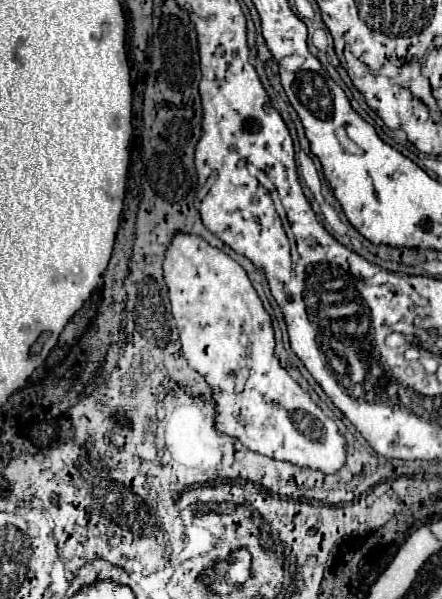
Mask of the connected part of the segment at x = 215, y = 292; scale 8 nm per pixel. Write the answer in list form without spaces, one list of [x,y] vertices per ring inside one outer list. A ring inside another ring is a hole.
[[[176,235],[168,247],[168,253],[166,253],[166,259],[164,259],[164,281],[168,283],[168,295],[170,295],[170,301],[172,301],[172,317],[176,321],[176,327],[178,327],[178,335],[180,335],[180,341],[182,341],[182,353],[188,361],[188,365],[192,369],[196,369],[206,381],[208,385],[212,385],[212,391],[214,391],[214,399],[216,399],[216,405],[218,405],[218,415],[216,415],[216,427],[218,431],[230,435],[230,437],[236,437],[240,439],[248,449],[260,453],[260,455],[266,455],[270,459],[276,459],[276,461],[288,461],[296,467],[302,467],[302,469],[314,469],[314,471],[322,471],[324,475],[334,475],[338,473],[344,463],[346,463],[346,439],[344,435],[338,431],[336,423],[324,415],[324,411],[312,401],[312,397],[286,373],[286,369],[280,367],[278,359],[274,357],[274,331],[272,331],[272,321],[270,321],[270,315],[266,313],[256,289],[252,287],[246,271],[242,269],[240,263],[236,263],[234,259],[230,259],[224,251],[208,245],[202,237],[196,237],[196,235]],[[236,377],[246,377],[244,383],[236,383]]]

